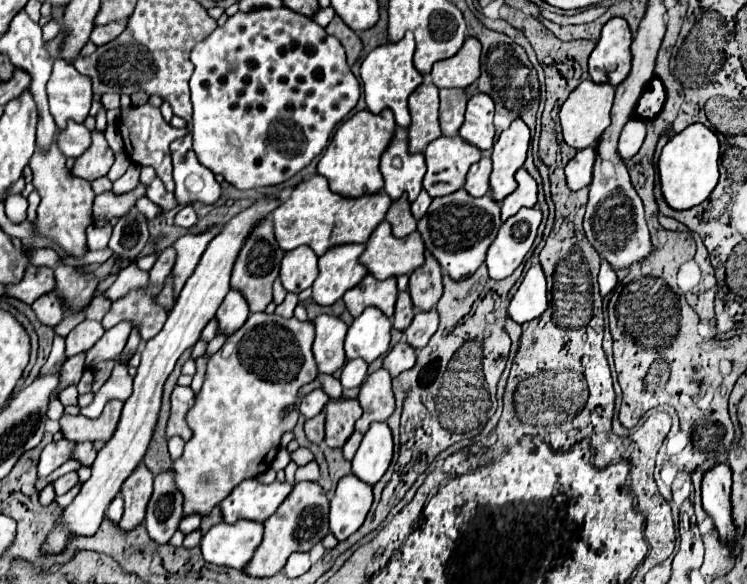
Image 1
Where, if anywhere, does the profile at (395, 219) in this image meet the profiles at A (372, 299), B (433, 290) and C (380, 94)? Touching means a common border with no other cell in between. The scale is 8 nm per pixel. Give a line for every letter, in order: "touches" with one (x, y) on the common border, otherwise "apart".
A: apart
B: apart
C: apart

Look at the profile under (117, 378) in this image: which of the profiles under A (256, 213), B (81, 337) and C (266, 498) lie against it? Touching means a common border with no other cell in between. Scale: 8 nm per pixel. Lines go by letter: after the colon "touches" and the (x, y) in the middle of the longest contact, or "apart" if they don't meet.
A: touches (131, 390)
B: apart
C: apart

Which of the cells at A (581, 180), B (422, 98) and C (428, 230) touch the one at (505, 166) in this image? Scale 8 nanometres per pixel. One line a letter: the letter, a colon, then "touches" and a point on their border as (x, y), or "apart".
A: apart
B: apart
C: touches (495, 199)

